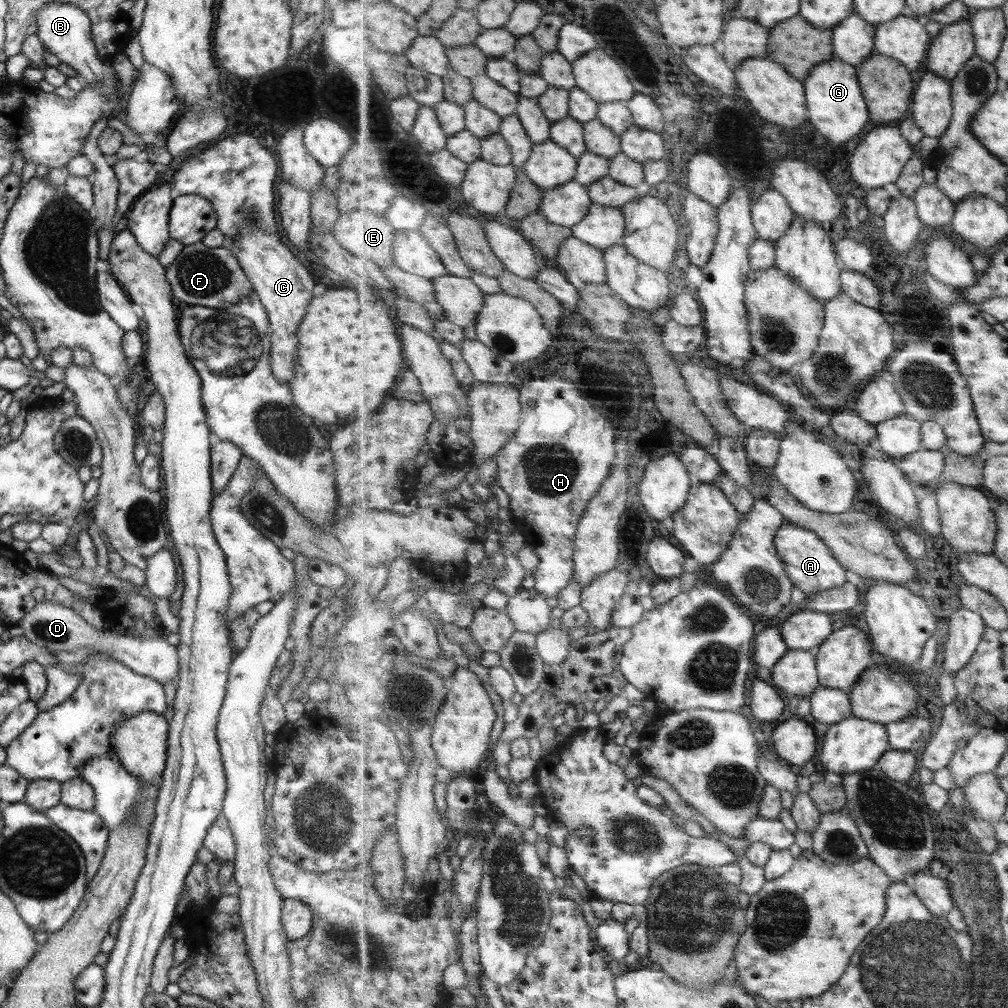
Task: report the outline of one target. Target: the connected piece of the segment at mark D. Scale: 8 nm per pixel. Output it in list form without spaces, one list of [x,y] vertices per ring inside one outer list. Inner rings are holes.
[[[37,599],[35,606],[21,618],[18,627],[23,631],[23,636],[33,644],[57,652],[71,652],[80,648],[94,648],[102,650],[113,660],[124,664],[131,672],[148,676],[161,684],[173,680],[175,688],[177,674],[177,655],[175,647],[165,640],[163,632],[157,633],[152,639],[136,638],[132,634],[120,635],[109,628],[96,629],[87,624],[78,614],[70,608],[60,604],[43,603]]]

